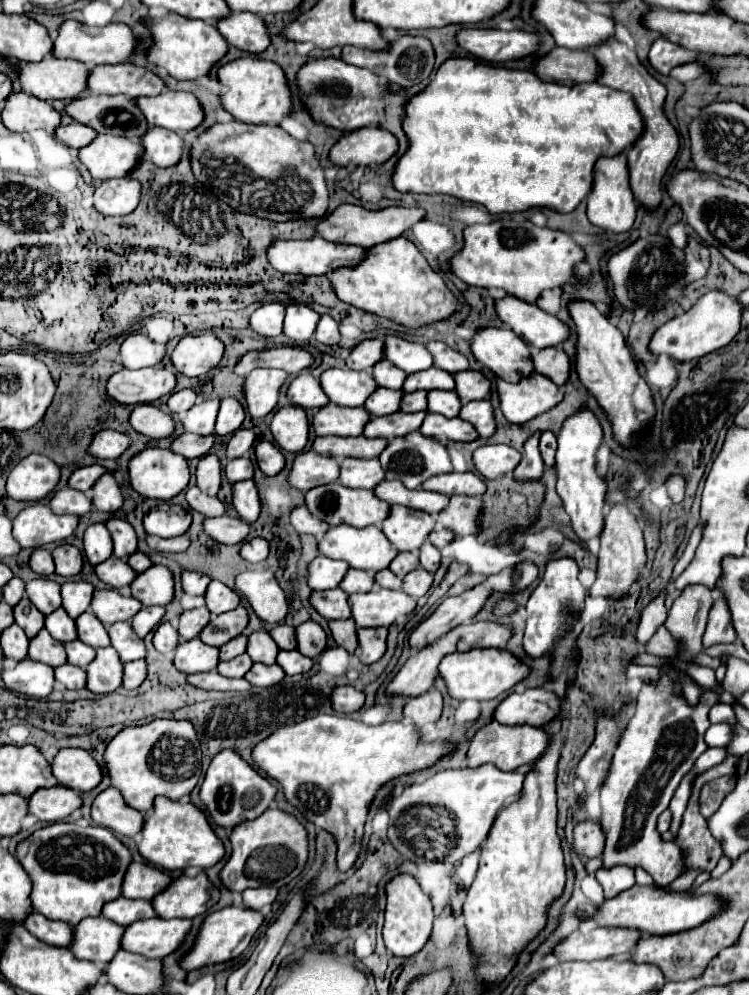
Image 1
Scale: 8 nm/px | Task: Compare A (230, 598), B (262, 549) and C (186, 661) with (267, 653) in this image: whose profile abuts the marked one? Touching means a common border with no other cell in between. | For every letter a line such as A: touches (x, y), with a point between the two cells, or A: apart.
A: apart
B: apart
C: apart

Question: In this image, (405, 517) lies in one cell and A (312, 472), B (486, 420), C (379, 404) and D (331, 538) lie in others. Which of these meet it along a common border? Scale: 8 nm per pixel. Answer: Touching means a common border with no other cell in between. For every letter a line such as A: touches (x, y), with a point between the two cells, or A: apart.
A: apart
B: apart
C: apart
D: touches (388, 539)

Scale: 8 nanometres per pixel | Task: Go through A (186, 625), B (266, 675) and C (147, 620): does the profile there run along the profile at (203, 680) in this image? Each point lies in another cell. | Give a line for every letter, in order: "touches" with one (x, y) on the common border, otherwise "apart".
A: apart
B: touches (247, 681)
C: apart

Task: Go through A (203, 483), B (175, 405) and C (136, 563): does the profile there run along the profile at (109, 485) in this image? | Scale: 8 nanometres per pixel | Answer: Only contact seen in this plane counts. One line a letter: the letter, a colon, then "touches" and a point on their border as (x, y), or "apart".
A: apart
B: apart
C: apart

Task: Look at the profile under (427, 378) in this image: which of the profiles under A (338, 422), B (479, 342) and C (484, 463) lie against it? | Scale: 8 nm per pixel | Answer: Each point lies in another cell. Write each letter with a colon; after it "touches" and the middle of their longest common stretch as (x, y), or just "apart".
A: apart
B: apart
C: apart

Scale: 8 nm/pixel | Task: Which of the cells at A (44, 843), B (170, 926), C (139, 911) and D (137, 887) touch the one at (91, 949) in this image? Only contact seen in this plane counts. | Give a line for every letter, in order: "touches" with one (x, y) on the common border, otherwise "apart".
A: touches (86, 917)
B: touches (121, 937)
C: touches (112, 920)
D: apart

